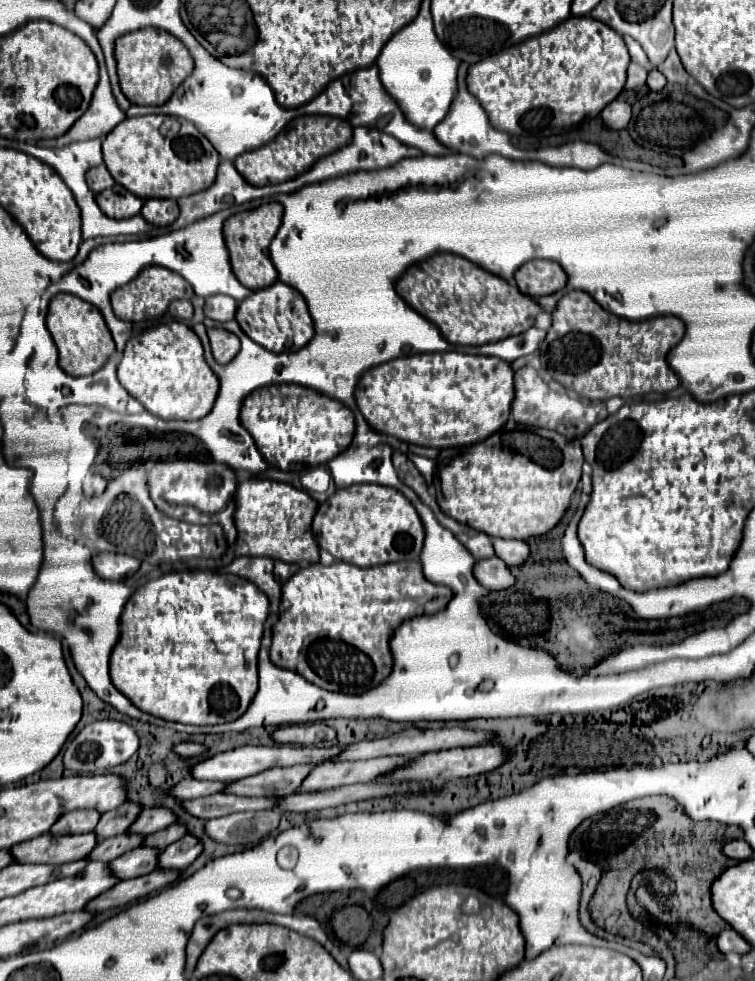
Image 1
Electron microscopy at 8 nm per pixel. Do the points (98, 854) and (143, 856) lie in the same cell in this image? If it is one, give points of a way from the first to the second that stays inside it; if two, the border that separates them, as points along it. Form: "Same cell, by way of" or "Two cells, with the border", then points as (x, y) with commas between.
Two cells, with the border (109, 864), (113, 859), (142, 846)

